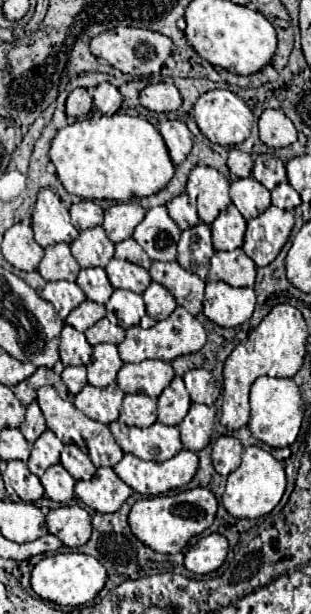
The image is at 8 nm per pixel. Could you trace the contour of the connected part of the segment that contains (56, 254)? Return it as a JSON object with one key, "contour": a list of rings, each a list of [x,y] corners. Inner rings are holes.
{"contour":[[[58,243],[44,249],[44,259],[38,265],[38,273],[46,281],[58,281],[58,279],[76,281],[78,271],[80,271],[80,265],[72,257],[70,247],[66,243]]]}

